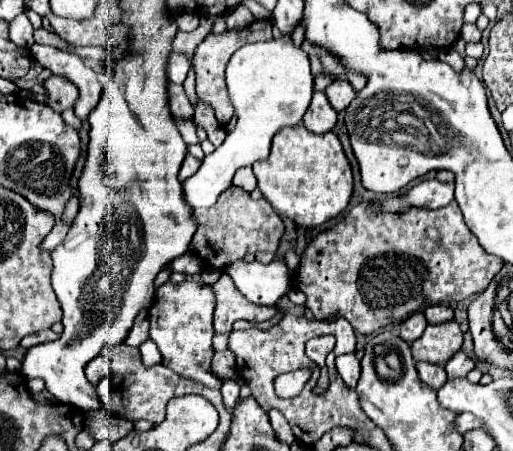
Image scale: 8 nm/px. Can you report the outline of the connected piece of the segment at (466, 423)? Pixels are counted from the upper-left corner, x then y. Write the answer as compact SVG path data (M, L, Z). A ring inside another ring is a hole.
M460 413L456 425L460 427L458 431L462 431L462 433L466 433L466 431L470 431L470 429L474 429L474 427L484 427L484 423L482 423L480 419L476 419L474 415L470 415L470 413Z

